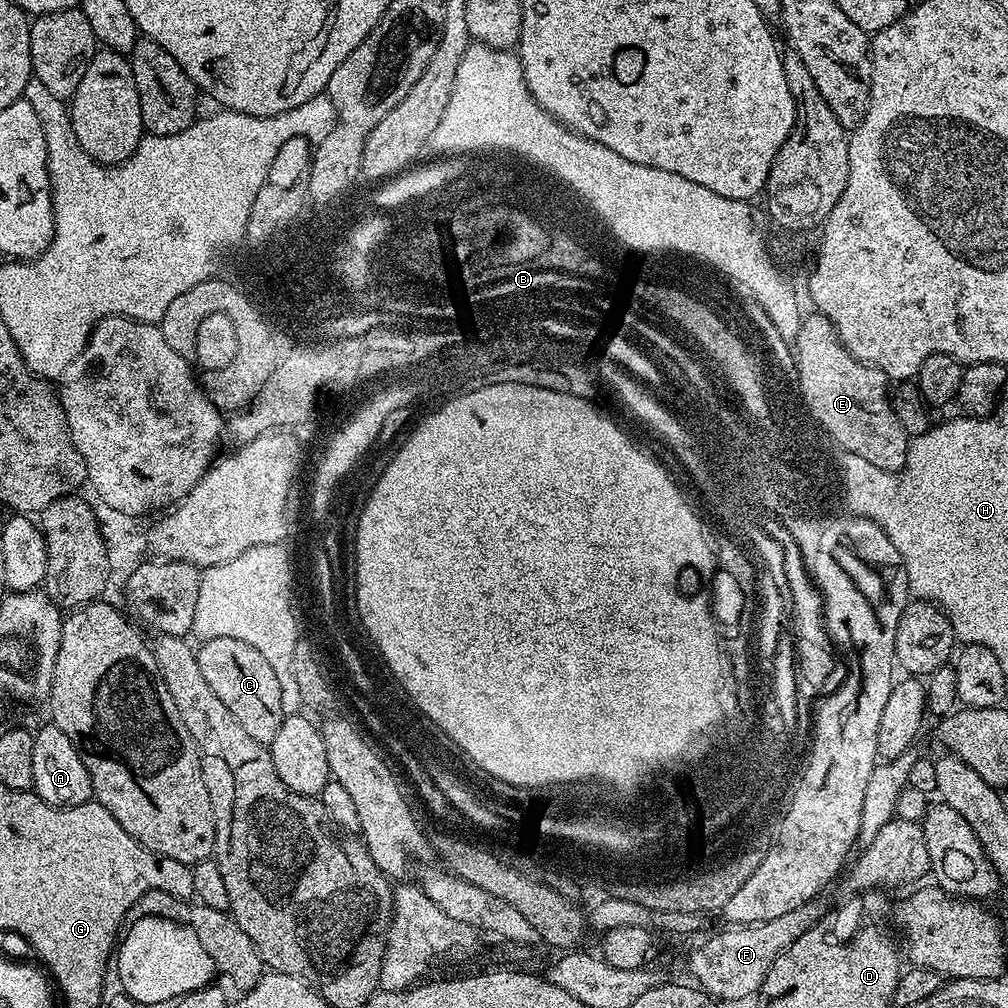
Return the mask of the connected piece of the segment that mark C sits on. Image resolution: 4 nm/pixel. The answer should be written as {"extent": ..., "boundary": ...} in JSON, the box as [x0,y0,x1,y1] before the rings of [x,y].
{"extent":[196,638,286,745],"boundary":[[[238,638],[205,640],[196,648],[196,657],[198,666],[202,666],[202,675],[210,682],[210,690],[222,698],[226,710],[238,718],[242,730],[259,744],[271,745],[286,713],[282,710],[282,686],[278,686],[278,674],[274,674],[270,662],[254,646],[246,646]]]}

